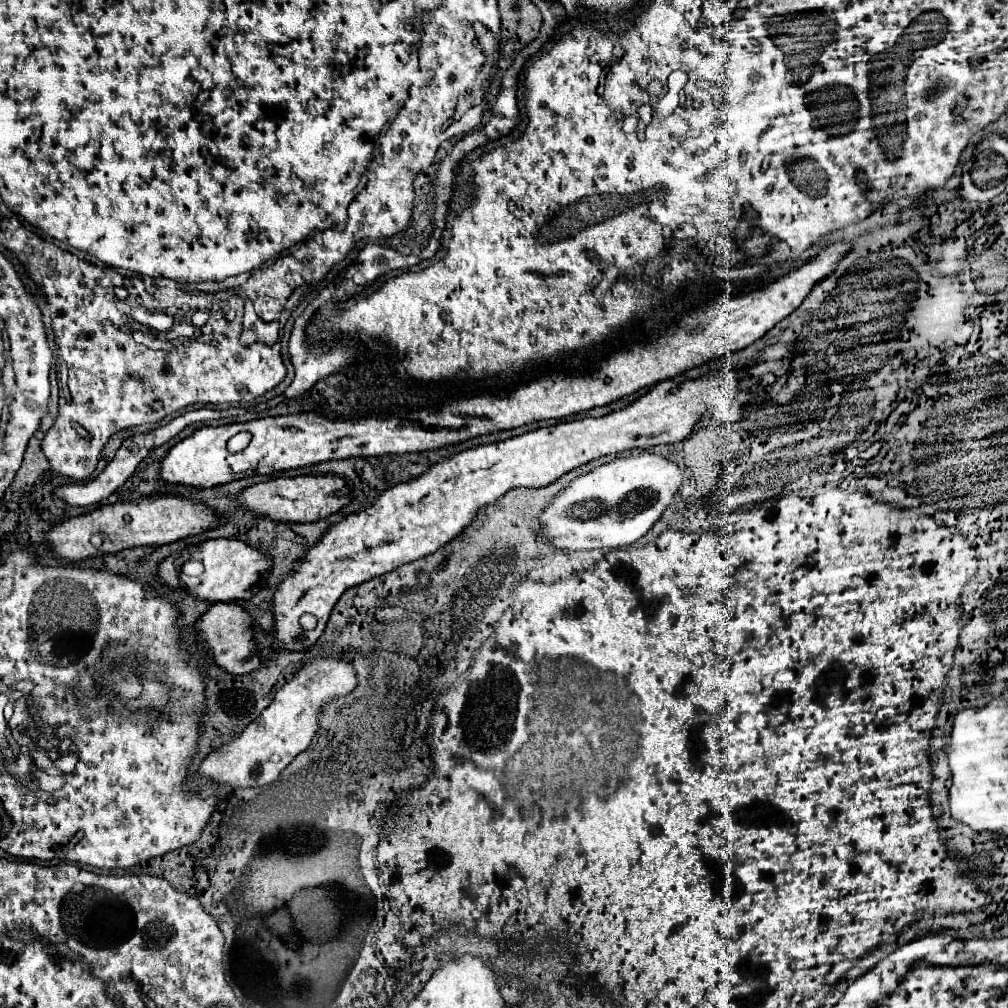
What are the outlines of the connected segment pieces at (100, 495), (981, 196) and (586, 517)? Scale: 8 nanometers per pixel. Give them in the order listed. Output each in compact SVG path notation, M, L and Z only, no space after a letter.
M131 435L123 441L113 461L101 471L101 475L89 483L69 483L57 489L57 497L65 499L69 505L87 507L97 505L107 499L113 491L117 491L129 475L137 469L137 465L145 459L149 449L145 447L147 435Z
M965 169L963 171L963 179L961 179L961 195L965 197L965 199L969 199L969 201L989 201L989 199L993 199L993 197L997 197L999 193L1001 193L1003 189L975 189L975 183L973 183L973 179L971 179L971 173L969 173L969 169Z
M641 453L619 457L577 477L547 505L539 517L543 537L551 545L569 551L631 545L659 521L665 509L673 505L683 479L685 469L663 455Z

